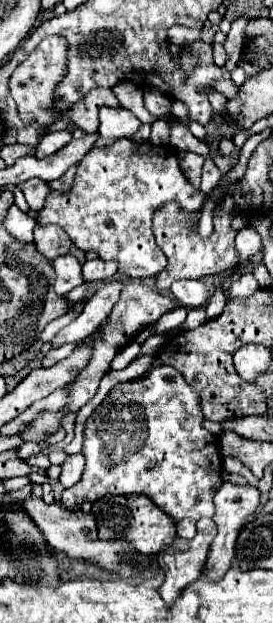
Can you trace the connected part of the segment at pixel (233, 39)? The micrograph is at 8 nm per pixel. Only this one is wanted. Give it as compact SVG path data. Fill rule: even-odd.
M237 17L231 21L231 31L227 33L225 51L227 51L227 63L225 69L233 71L237 63L241 61L241 51L245 45L245 25L249 23L249 17Z

